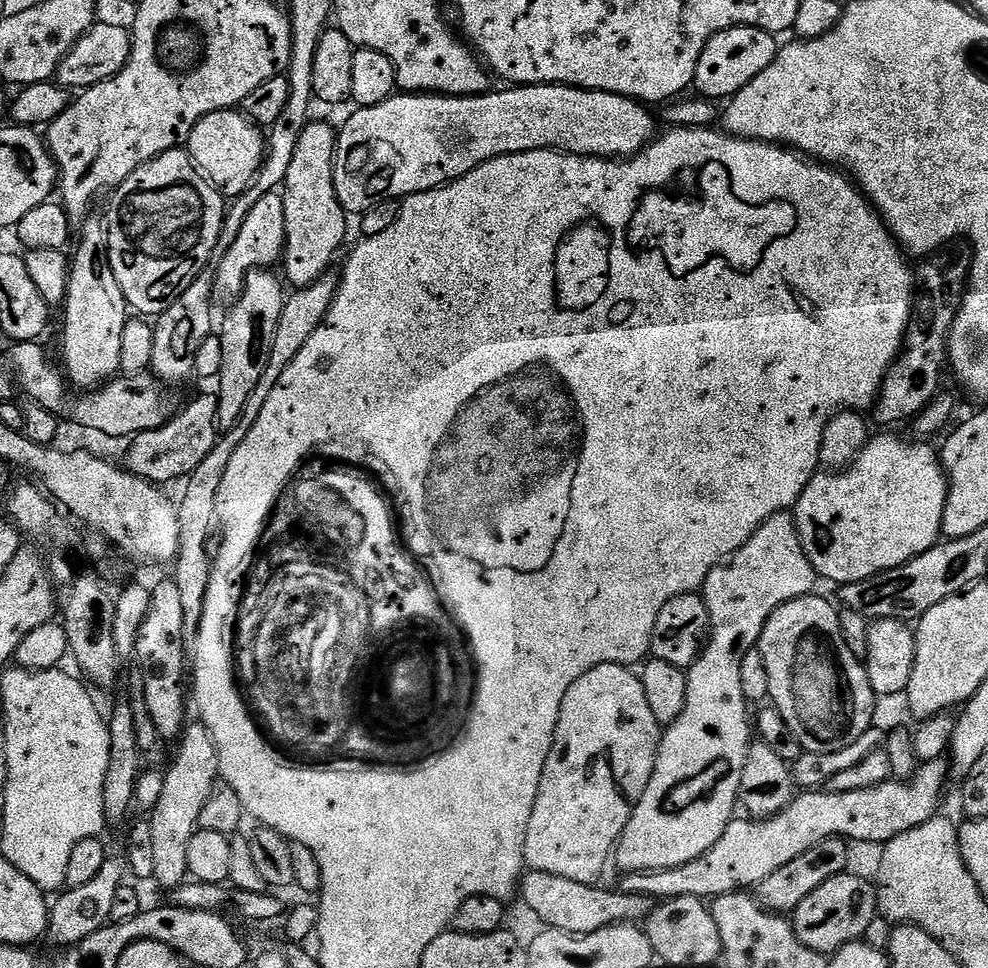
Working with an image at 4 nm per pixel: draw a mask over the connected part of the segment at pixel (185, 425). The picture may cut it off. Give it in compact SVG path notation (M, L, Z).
M215 395L196 396L188 405L181 407L162 426L149 432L140 432L131 437L128 448L128 471L136 476L142 476L151 484L169 486L175 480L183 481L210 454L221 435L222 429L218 424L218 402Z

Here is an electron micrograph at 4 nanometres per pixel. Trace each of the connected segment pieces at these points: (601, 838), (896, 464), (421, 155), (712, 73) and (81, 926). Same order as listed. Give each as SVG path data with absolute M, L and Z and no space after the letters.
M622 664L594 666L562 698L558 726L554 730L554 746L542 770L534 814L526 830L524 862L531 871L558 874L570 882L595 885L604 867L613 859L626 822L636 809L636 803L646 794L646 786L656 769L656 751L660 748L662 725L654 718L646 690L642 690L639 675Z
M873 435L850 467L845 468L842 472L825 471L823 474L817 474L812 477L812 480L806 486L806 490L802 490L802 494L798 498L794 509L794 519L796 529L800 535L800 541L802 542L802 550L806 554L806 558L810 558L817 577L824 579L825 576L826 579L833 580L836 586L862 582L866 578L877 576L879 572L894 570L898 566L902 566L922 554L926 554L926 550L930 550L937 544L942 536L942 514L946 510L948 475L945 474L944 466L940 463L937 449L935 447L932 449L931 446L928 445L930 444L928 442L924 444L926 445L922 446L910 440L903 440L900 436Z
M529 84L527 86L508 86L505 92L489 90L483 96L442 96L439 94L394 94L386 102L382 102L373 108L355 109L356 113L349 118L338 132L336 141L336 197L340 205L349 214L363 214L370 211L387 200L403 201L406 196L413 196L426 190L443 188L445 184L470 174L478 166L482 166L487 160L493 160L499 156L509 156L519 152L543 152L551 150L554 152L567 152L574 156L598 156L602 160L615 160L617 158L631 158L637 156L643 148L647 148L658 135L656 120L651 116L649 109L641 104L639 100L631 100L618 94L609 92L590 92L586 88L569 88L566 84Z
M728 28L719 32L702 50L696 63L694 88L701 97L713 102L724 102L738 94L742 86L754 82L770 62L774 62L778 51L777 37L761 28Z
M105 855L102 870L98 870L97 876L91 882L61 891L51 901L48 909L46 940L53 944L53 949L59 950L74 946L78 942L82 942L82 938L86 938L92 932L97 932L109 923L110 908L114 903L114 898L117 897L119 888L126 884L124 876L126 877L125 857L123 855Z

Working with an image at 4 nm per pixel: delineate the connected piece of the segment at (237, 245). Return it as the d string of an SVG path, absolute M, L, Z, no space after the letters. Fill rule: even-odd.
M279 191L266 194L246 214L246 222L242 222L242 230L238 230L238 238L228 249L223 251L224 258L220 266L214 270L212 281L212 299L217 305L231 306L242 294L248 273L257 270L268 270L281 263L284 255L284 239L286 238L286 210L284 198Z

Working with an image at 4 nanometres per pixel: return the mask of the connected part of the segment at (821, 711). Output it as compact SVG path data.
M819 594L803 596L786 602L766 622L760 635L759 650L766 662L766 675L770 677L768 695L771 703L786 718L786 726L794 730L801 749L806 752L833 752L850 746L862 738L872 725L872 711L877 695L870 686L868 669L846 646L840 629L840 612L837 605L823 600Z

